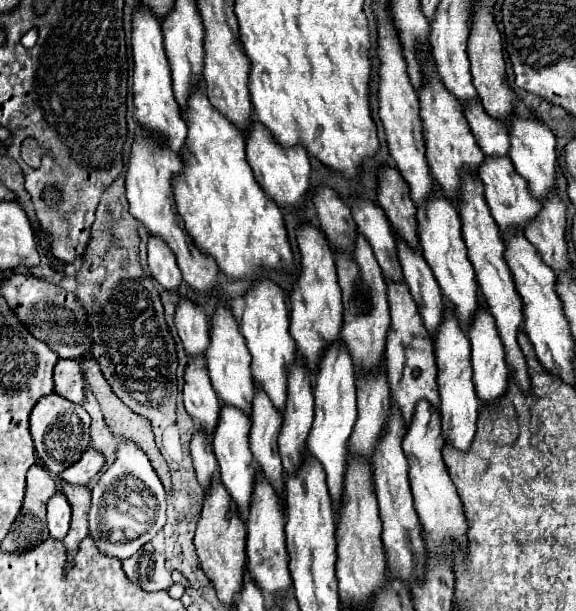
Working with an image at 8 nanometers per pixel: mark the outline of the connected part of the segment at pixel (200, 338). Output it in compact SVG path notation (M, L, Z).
M188 298L178 300L176 314L174 314L174 324L178 330L178 336L188 352L188 356L198 356L204 354L208 348L208 318L206 312L190 302Z

